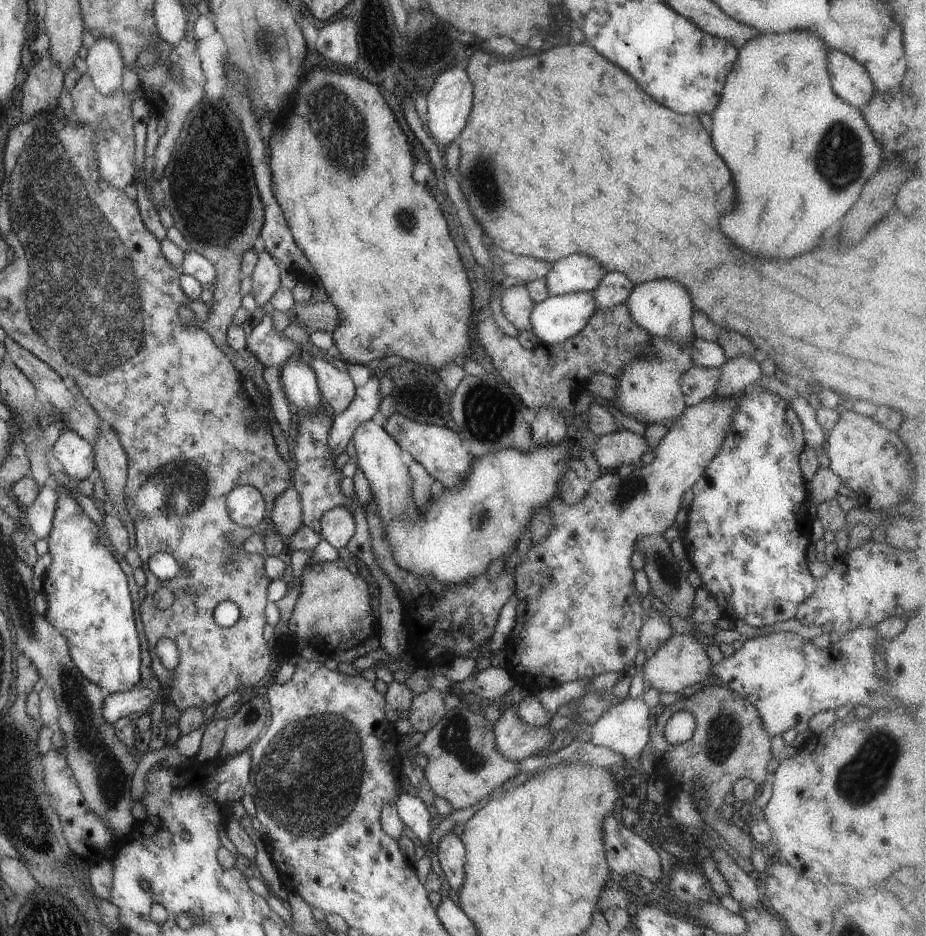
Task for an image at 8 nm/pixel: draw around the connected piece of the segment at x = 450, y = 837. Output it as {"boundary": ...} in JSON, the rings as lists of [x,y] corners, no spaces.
{"boundary":[[[447,831],[436,846],[437,862],[445,876],[448,888],[458,891],[464,879],[464,844],[455,834]]]}

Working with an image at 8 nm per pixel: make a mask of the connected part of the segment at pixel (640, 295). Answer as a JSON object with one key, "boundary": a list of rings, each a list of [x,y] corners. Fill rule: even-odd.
{"boundary":[[[651,280],[635,285],[625,300],[632,321],[650,336],[665,337],[672,341],[691,340],[691,302],[685,288],[673,280]]]}

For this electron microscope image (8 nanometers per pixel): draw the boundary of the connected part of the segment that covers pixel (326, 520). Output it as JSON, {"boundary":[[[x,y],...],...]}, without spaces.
{"boundary":[[[337,505],[321,515],[319,533],[331,546],[339,550],[351,543],[354,518],[343,505]]]}

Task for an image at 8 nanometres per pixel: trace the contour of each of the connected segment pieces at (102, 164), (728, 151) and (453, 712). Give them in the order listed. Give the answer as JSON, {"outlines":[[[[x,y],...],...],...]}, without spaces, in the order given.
{"outlines":[[[[83,73],[70,90],[72,98],[73,118],[79,123],[90,124],[94,128],[94,143],[96,144],[96,161],[99,178],[107,181],[112,187],[122,190],[126,184],[135,183],[135,164],[133,163],[133,120],[131,119],[131,101],[127,99],[129,93],[117,87],[110,95],[97,92],[87,73]]],[[[795,30],[786,33],[760,33],[755,35],[738,50],[737,58],[724,80],[719,102],[710,112],[711,120],[713,120],[713,124],[711,124],[711,144],[713,144],[715,152],[723,158],[725,166],[731,170],[735,192],[737,192],[737,204],[739,204],[729,214],[719,218],[719,226],[721,226],[723,234],[729,236],[729,240],[747,254],[751,254],[751,250],[753,250],[753,254],[759,256],[759,258],[761,256],[791,258],[791,256],[799,256],[799,254],[809,252],[811,248],[815,248],[821,234],[823,234],[823,230],[829,228],[837,218],[841,218],[855,204],[864,182],[886,160],[880,144],[872,135],[860,110],[848,105],[833,92],[826,69],[826,52],[826,44],[807,31]]],[[[463,705],[459,708],[454,707],[447,709],[444,713],[441,719],[439,719],[423,736],[423,739],[417,744],[417,748],[419,748],[419,752],[421,754],[424,754],[427,757],[428,763],[424,768],[423,774],[425,777],[426,782],[428,783],[428,786],[434,793],[434,796],[438,796],[439,798],[443,798],[443,800],[447,800],[449,804],[451,804],[451,808],[453,810],[450,812],[450,814],[454,810],[459,810],[461,808],[467,808],[467,806],[473,806],[473,804],[477,803],[479,800],[485,798],[485,796],[488,796],[495,788],[498,786],[501,786],[503,782],[506,780],[509,780],[509,778],[513,778],[516,774],[519,774],[519,770],[517,768],[517,761],[510,761],[507,760],[497,749],[496,744],[494,743],[494,732],[492,729],[492,722],[485,719],[483,716],[483,708],[478,707],[476,708],[470,708],[467,705]]]]}

